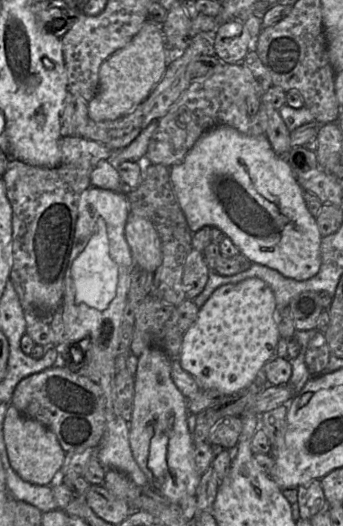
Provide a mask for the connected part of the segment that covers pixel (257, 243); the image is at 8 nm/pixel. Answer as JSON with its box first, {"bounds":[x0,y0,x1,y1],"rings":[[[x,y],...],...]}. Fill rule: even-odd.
{"bounds":[170,126,322,281],"rings":[[[217,126],[205,132],[195,143],[192,149],[186,154],[181,162],[170,168],[170,177],[175,195],[180,207],[185,215],[187,224],[191,232],[195,233],[201,228],[216,227],[220,229],[226,237],[239,249],[240,253],[246,256],[252,264],[261,264],[278,271],[283,276],[297,281],[304,281],[315,276],[321,265],[320,244],[322,236],[317,226],[316,218],[310,214],[303,198],[304,191],[297,181],[291,166],[287,160],[277,154],[267,137],[263,135],[253,136],[242,134],[238,130],[229,126]]]}

